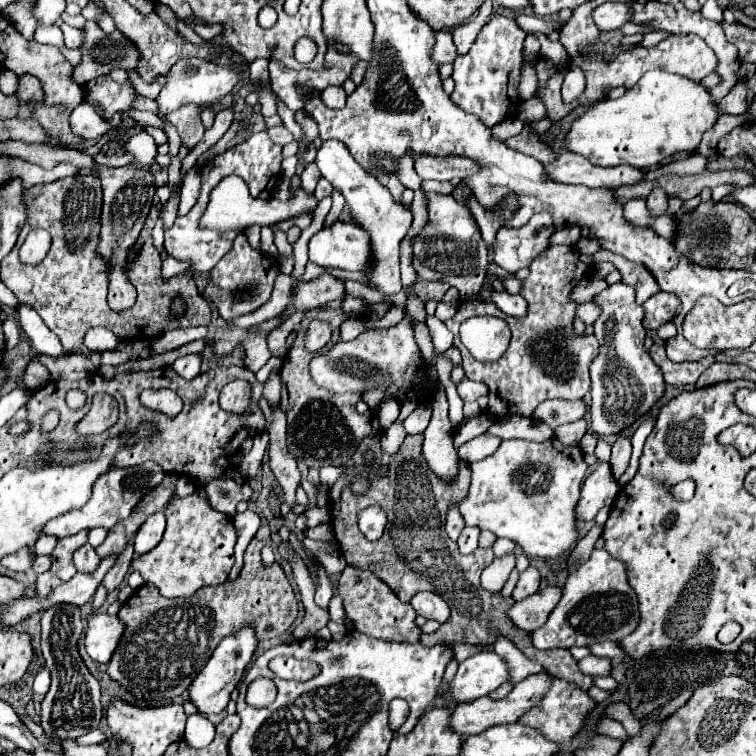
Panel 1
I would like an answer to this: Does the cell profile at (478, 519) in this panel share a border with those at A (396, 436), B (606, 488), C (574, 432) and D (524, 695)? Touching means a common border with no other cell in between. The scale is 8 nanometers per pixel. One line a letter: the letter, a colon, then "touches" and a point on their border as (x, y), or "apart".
A: apart
B: touches (577, 500)
C: touches (563, 442)
D: apart

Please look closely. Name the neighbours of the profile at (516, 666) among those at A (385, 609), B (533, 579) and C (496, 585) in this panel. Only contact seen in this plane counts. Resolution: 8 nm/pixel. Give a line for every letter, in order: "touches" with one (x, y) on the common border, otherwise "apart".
A: apart
B: apart
C: apart

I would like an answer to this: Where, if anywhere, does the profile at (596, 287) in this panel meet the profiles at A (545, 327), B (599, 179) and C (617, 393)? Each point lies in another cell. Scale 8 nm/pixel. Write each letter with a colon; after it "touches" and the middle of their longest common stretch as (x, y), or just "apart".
A: touches (570, 296)
B: apart
C: touches (599, 292)

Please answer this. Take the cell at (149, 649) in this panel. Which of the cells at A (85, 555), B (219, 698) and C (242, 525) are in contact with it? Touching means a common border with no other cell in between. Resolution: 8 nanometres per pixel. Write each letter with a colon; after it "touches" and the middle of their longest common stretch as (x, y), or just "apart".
A: apart
B: touches (216, 647)
C: touches (243, 562)

